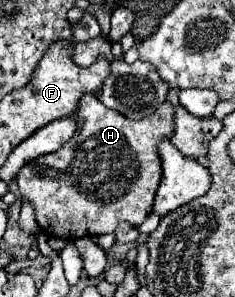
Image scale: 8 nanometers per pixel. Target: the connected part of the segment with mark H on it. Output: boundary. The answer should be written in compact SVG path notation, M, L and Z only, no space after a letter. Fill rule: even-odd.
M85 93L79 103L79 127L75 137L59 151L39 155L17 173L19 199L35 207L35 219L45 235L73 241L113 233L119 223L143 223L153 209L161 179L155 153L159 137L171 137L173 105L165 101L147 119L131 121L119 111L105 107L97 97ZM73 165L73 167L71 167Z

